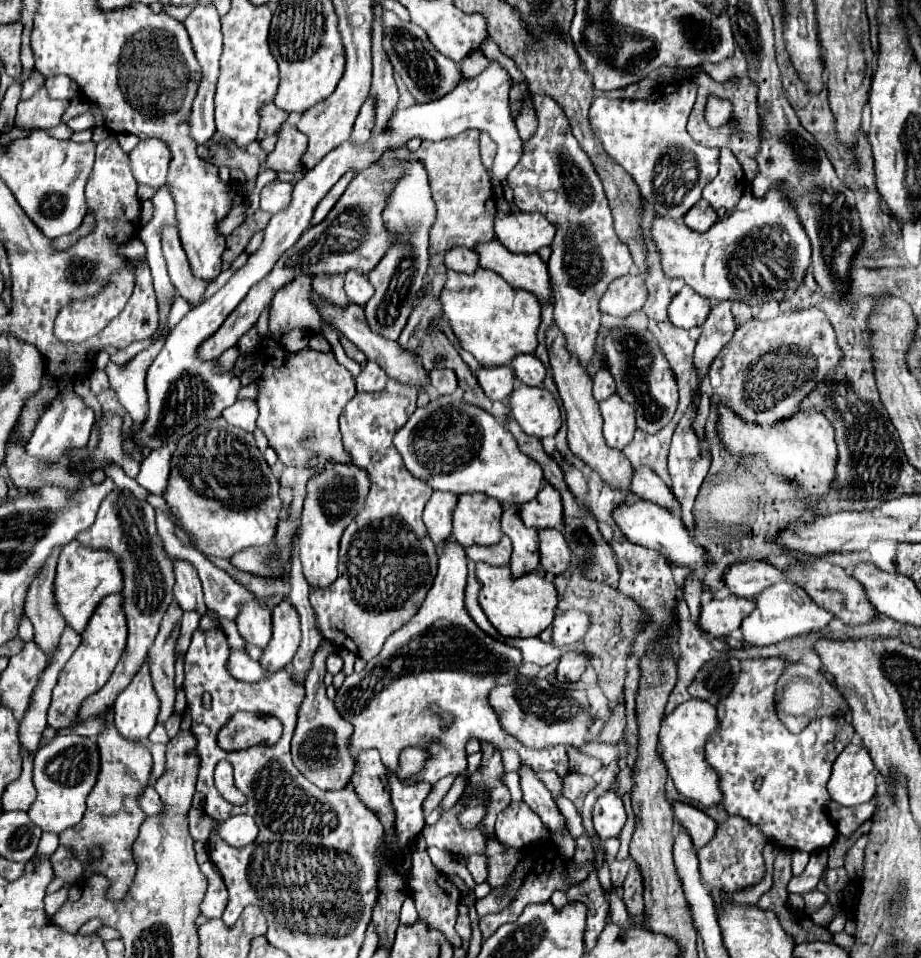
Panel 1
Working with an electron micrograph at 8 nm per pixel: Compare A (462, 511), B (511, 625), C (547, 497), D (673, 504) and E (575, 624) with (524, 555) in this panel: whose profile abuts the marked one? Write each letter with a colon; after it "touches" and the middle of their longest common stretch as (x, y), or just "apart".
A: touches (500, 522)
B: touches (519, 574)
C: touches (524, 522)
D: apart
E: apart

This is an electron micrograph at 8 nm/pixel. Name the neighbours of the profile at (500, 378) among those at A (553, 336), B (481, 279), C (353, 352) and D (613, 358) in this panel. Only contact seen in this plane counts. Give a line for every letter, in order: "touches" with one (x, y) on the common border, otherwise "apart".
A: apart
B: touches (495, 366)
C: apart
D: apart

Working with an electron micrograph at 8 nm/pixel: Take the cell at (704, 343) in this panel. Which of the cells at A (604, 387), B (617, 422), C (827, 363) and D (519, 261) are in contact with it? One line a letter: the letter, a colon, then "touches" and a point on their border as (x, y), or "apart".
A: apart
B: apart
C: touches (719, 353)
D: apart

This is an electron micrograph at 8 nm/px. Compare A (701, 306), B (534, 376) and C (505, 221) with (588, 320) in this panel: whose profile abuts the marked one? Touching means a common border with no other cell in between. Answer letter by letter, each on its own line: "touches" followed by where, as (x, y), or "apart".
A: apart
B: apart
C: touches (546, 217)

